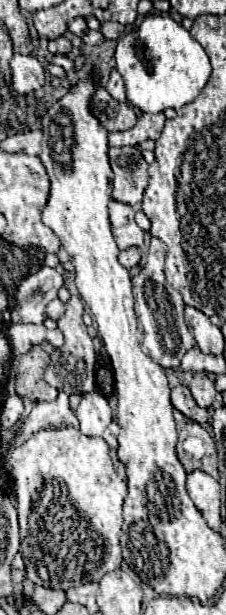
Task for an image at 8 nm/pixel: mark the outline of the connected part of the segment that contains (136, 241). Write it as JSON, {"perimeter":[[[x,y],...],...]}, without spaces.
{"perimeter":[[[110,201],[108,205],[110,211],[110,223],[112,223],[112,233],[120,249],[128,247],[140,247],[144,241],[144,231],[136,225],[134,221],[134,209],[130,205]]]}

